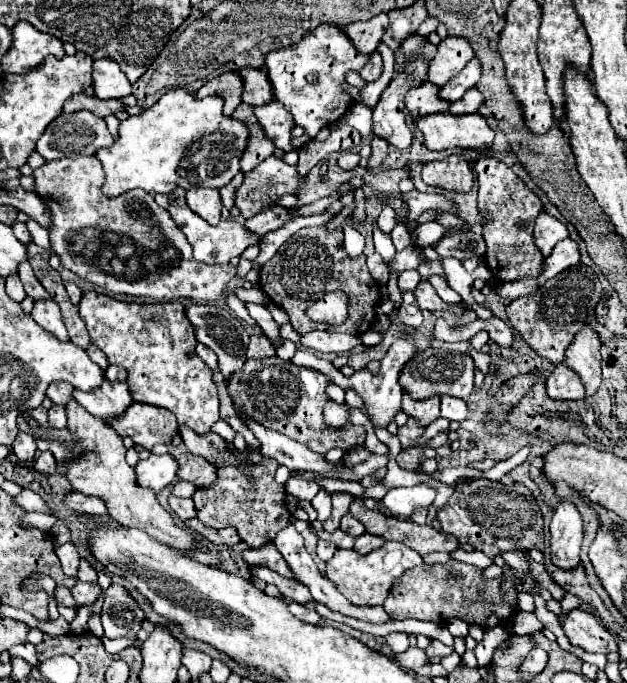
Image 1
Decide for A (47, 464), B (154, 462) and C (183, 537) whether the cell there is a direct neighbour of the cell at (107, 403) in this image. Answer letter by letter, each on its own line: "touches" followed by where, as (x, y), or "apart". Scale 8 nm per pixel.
A: apart
B: apart
C: touches (86, 410)

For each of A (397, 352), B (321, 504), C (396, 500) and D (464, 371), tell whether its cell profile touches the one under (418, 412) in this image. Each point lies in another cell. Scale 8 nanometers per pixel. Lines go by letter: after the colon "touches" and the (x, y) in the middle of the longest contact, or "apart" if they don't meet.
A: touches (401, 401)
B: apart
C: apart
D: touches (421, 399)

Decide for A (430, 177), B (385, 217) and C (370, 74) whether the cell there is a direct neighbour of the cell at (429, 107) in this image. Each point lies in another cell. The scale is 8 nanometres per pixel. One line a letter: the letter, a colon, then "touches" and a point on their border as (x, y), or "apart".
A: apart
B: apart
C: apart

